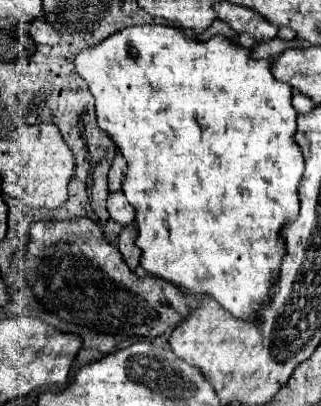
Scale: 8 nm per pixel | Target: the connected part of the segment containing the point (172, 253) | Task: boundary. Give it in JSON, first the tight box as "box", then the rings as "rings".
{"box":[76,26,304,320],"rings":[[[128,26],[114,34],[110,34],[102,44],[84,48],[76,56],[76,72],[86,80],[92,96],[96,98],[96,116],[98,126],[112,136],[122,156],[128,162],[128,172],[122,182],[122,190],[128,202],[136,210],[136,228],[138,238],[136,246],[142,250],[140,266],[162,280],[172,282],[174,286],[214,298],[224,310],[242,320],[256,320],[258,312],[272,300],[272,284],[278,280],[278,272],[282,266],[282,256],[286,252],[286,244],[282,240],[282,228],[288,220],[296,220],[298,216],[298,182],[304,174],[304,162],[298,146],[292,140],[296,132],[296,110],[290,104],[292,88],[284,82],[278,82],[270,74],[272,60],[252,60],[248,48],[238,48],[230,40],[216,36],[208,42],[188,42],[182,30],[174,26]]]}

